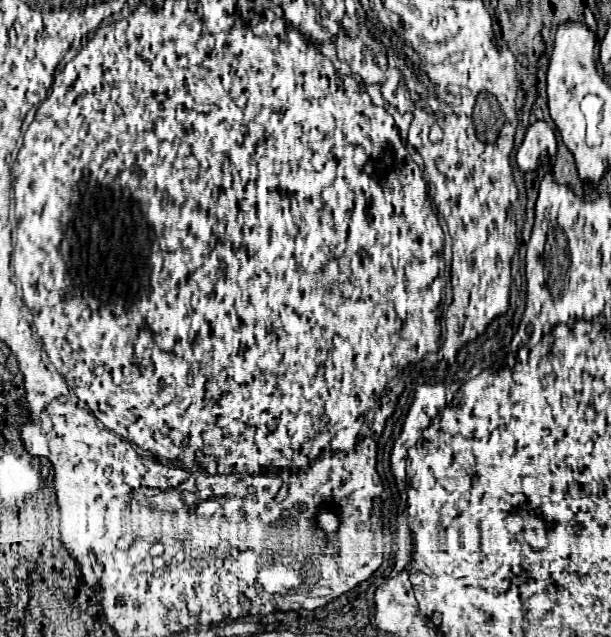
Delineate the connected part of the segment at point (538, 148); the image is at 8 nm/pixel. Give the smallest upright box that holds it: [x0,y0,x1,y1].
[516,121,556,171]

